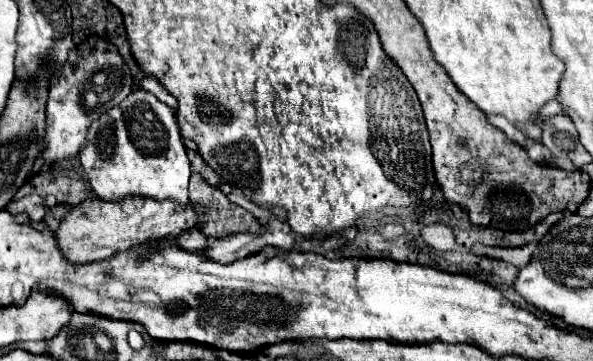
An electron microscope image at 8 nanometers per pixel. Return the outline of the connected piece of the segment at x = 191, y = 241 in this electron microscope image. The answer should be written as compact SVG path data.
M192 228L186 230L180 238L176 238L178 246L188 250L188 252L196 252L196 250L204 250L208 246L208 238L200 232L200 228Z

